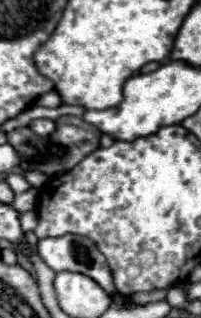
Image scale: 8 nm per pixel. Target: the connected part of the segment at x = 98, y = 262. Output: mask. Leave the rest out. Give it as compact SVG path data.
M72 233L62 237L46 237L38 241L38 253L52 271L84 273L86 277L92 277L110 295L112 301L120 297L106 257L86 237Z

